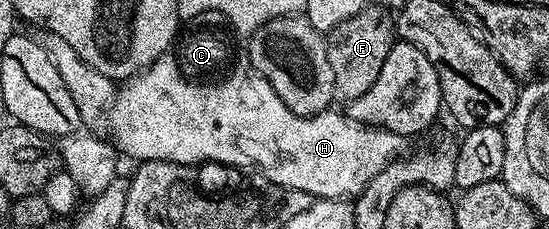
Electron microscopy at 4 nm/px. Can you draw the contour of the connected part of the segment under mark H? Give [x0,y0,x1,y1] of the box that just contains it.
[106,53,406,199]

